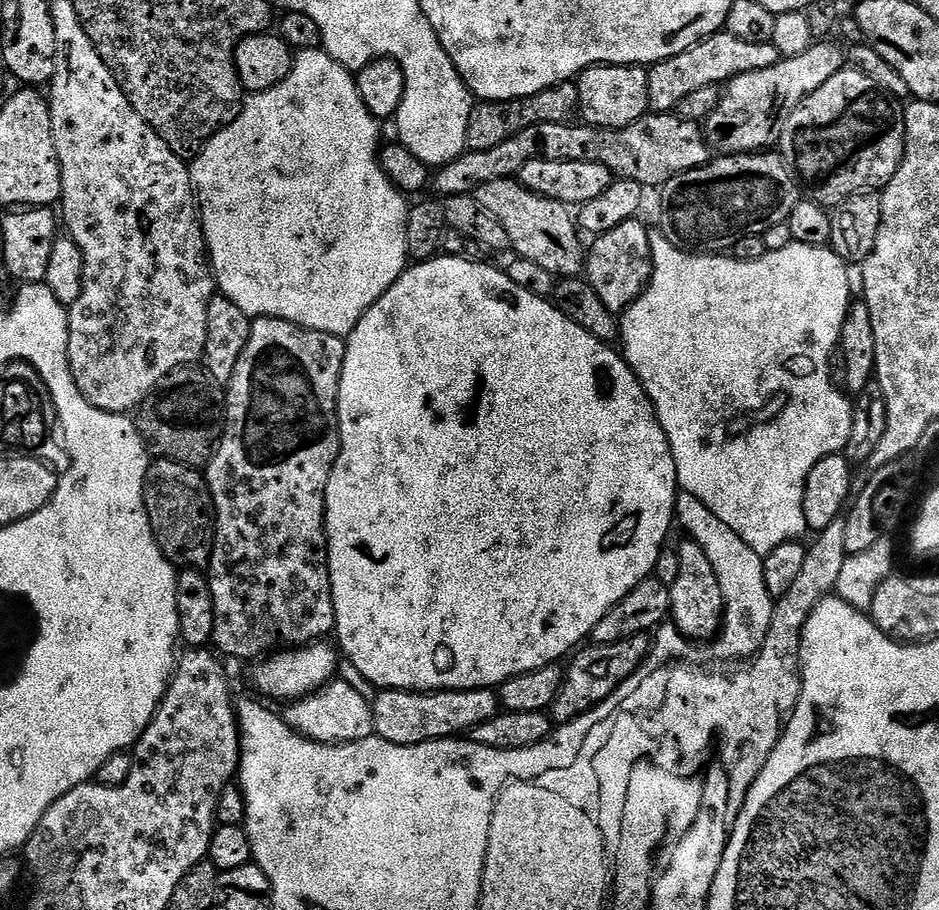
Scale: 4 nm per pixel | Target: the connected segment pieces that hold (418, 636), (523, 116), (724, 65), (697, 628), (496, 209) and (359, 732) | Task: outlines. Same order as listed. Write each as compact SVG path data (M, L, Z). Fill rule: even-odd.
M440 254L440 255L437 255L437 256L436 256L436 257L435 257L435 258L433 258L433 259L430 259L430 260L421 260L421 261L419 261L419 262L416 262L416 263L413 263L413 264L412 264L412 265L411 265L411 266L409 266L409 267L407 267L407 268L405 268L405 270L404 270L404 272L403 272L403 273L402 273L402 275L401 275L401 276L400 276L400 277L399 277L399 278L398 278L398 282L394 282L394 286L390 286L390 290L386 290L386 294L382 294L382 298L378 298L378 302L374 302L374 306L370 306L370 310L366 310L366 314L362 314L362 318L361 318L361 319L360 319L360 321L359 321L359 322L358 322L358 326L354 326L354 330L353 330L353 331L352 331L352 333L350 333L350 334L349 334L349 336L348 336L348 337L346 337L346 343L345 343L345 346L344 346L344 365L343 365L343 366L342 366L342 374L341 374L341 375L340 375L340 389L339 389L339 390L338 390L338 410L337 410L337 411L336 411L336 413L337 413L337 414L338 414L338 422L339 422L339 423L340 423L340 453L339 453L339 454L338 454L338 458L337 458L337 459L336 459L336 461L335 461L335 462L334 462L334 470L333 470L333 471L332 471L332 473L331 473L331 474L330 474L330 482L329 482L329 483L328 483L328 485L327 485L327 486L326 486L326 502L325 502L325 503L324 503L324 527L325 527L325 529L326 529L326 531L327 531L327 534L328 534L328 569L329 569L329 570L330 570L330 586L331 586L331 587L332 587L332 597L333 597L333 598L334 598L334 614L335 614L335 615L336 615L336 631L335 631L335 633L334 633L334 636L335 636L335 639L337 639L337 638L338 638L338 639L340 639L340 644L339 644L339 643L338 643L338 648L339 648L339 651L340 651L340 652L341 652L341 653L342 653L342 656L343 656L343 659L344 659L344 660L345 660L345 661L347 661L347 663L348 663L348 660L349 660L349 662L350 662L350 663L352 663L352 668L353 668L353 670L354 670L354 671L356 671L356 672L357 672L357 674L358 674L358 675L360 675L360 676L361 676L361 678L362 678L362 679L364 679L364 680L369 680L369 682L370 682L370 683L372 683L372 684L373 684L373 686L374 686L374 687L373 687L373 689L376 689L376 690L387 690L387 689L389 689L389 688L397 688L397 689L398 689L398 690L402 690L402 691L403 691L403 692L457 692L457 691L458 691L458 690L474 690L474 689L475 689L475 688L490 688L490 689L495 689L495 688L496 688L496 687L497 687L497 686L499 686L499 685L502 685L502 684L505 684L505 682L506 682L506 681L507 681L507 680L509 680L509 679L510 679L510 678L514 678L514 677L515 677L515 676L517 676L517 675L518 675L518 674L526 674L526 673L527 673L527 672L533 672L533 671L534 671L534 670L538 670L538 669L539 669L539 668L545 668L545 666L547 666L547 665L548 665L548 664L555 664L555 663L557 663L557 662L560 662L560 661L563 661L563 659L562 659L562 658L563 658L563 656L564 656L564 655L566 655L566 656L565 656L565 657L567 657L567 656L568 656L568 655L569 655L569 653L571 653L571 652L572 652L572 651L573 651L573 650L576 650L576 649L579 649L579 648L580 648L580 647L581 647L581 645L583 645L583 644L584 644L584 643L585 643L585 641L587 641L587 640L588 640L588 639L589 639L589 637L591 637L591 634L592 634L592 631L593 631L593 630L594 630L594 626L598 626L598 622L602 622L602 618L603 618L603 617L604 617L604 615L605 615L605 614L606 614L606 613L608 613L608 611L609 611L609 610L610 610L610 609L612 609L612 607L613 607L613 606L615 606L615 605L616 605L616 604L617 604L617 603L618 603L618 602L622 602L622 598L626 598L626 594L630 594L630 590L634 590L634 586L638 586L638 585L639 585L639 584L641 584L641 583L642 583L642 581L644 581L644 580L646 580L646 579L649 579L649 577L651 577L651 576L652 576L652 575L653 575L653 573L655 573L655 572L652 572L652 571L654 571L654 570L655 570L655 568L656 568L656 563L658 563L658 562L659 562L659 560L660 560L660 551L662 551L662 550L663 550L663 548L664 548L664 543L666 543L666 542L667 542L667 540L668 540L668 531L670 531L670 530L671 530L671 528L672 528L672 524L673 524L673 528L674 528L674 517L675 517L675 514L676 514L676 498L677 498L677 495L678 495L678 485L677 485L677 483L676 483L676 463L675 463L675 462L674 462L674 454L673 454L673 453L672 453L672 451L671 451L671 450L670 450L670 442L669 442L669 441L668 441L668 439L667 439L667 438L666 438L666 430L662 430L662 426L661 426L661 425L660 425L660 420L659 420L659 419L658 419L658 418L657 418L657 417L656 417L656 411L655 411L655 410L654 410L654 406L653 406L653 405L652 405L652 403L651 403L651 402L650 402L650 398L649 398L649 397L648 397L648 395L647 395L647 394L646 394L646 390L645 390L645 389L644 389L644 388L643 388L643 387L642 387L642 386L641 386L641 384L640 384L640 379L639 379L639 378L637 378L637 376L635 376L635 375L634 375L634 374L633 374L633 373L632 373L632 368L631 368L631 366L630 366L630 365L629 365L629 364L628 364L628 362L627 362L627 360L625 360L625 359L624 359L624 357L623 357L623 355L621 355L621 353L620 353L620 352L619 352L619 351L617 351L617 349L616 349L616 352L615 352L615 350L614 350L614 349L612 349L612 347L613 347L613 345L612 345L612 344L611 344L611 343L608 343L608 342L605 342L605 341L602 341L602 340L599 340L599 339L598 339L598 338L594 338L594 334L590 334L590 333L589 333L589 332L587 332L587 331L586 331L586 330L582 330L582 326L578 326L578 322L570 322L570 318L566 318L566 314L562 314L562 310L558 310L558 309L557 309L557 308L556 308L556 306L555 306L555 303L553 303L553 301L552 301L552 300L551 300L551 299L548 299L548 298L545 298L545 297L543 297L543 296L539 296L539 295L538 295L538 294L530 294L530 290L522 290L522 286L517 286L517 285L516 285L516 283L514 283L514 282L510 282L510 278L509 278L509 277L508 277L508 273L507 273L507 271L504 271L504 270L501 270L501 269L500 269L500 272L499 272L499 270L498 270L498 269L496 269L496 268L491 268L491 266L490 266L490 265L488 265L488 264L479 264L479 262L478 262L478 261L476 261L476 260L463 260L463 258L462 258L462 257L460 257L460 256L444 256L444 255L445 255L445 254Z
M563 80L561 84L550 86L538 94L530 94L526 98L485 100L473 103L470 122L466 122L467 151L491 150L492 147L506 142L506 138L514 138L514 134L530 126L538 126L546 122L571 124L577 119L579 110L578 90L572 80Z
M723 30L715 32L694 46L674 54L670 58L658 61L648 68L648 106L653 113L668 114L694 90L706 90L706 86L723 86L735 76L750 74L754 70L766 70L782 59L772 43L742 42L734 34Z
M684 538L680 544L680 549L676 552L676 581L671 581L672 590L672 610L670 613L671 623L676 625L677 632L689 641L708 640L719 633L724 623L724 599L722 598L722 586L720 585L720 573L717 565L706 558L702 546L690 538Z
M516 178L486 182L474 195L476 201L500 223L502 230L506 230L511 251L519 259L534 262L557 278L576 278L585 271L586 248L580 245L582 236L569 205L534 194Z
M337 678L323 688L287 705L282 715L295 732L320 744L349 744L373 735L372 705L352 684Z

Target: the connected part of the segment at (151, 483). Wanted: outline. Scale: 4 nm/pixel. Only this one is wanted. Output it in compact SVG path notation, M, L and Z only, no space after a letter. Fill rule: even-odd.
M153 459L144 479L144 505L150 518L150 526L164 557L177 569L207 569L212 548L216 545L216 512L212 509L212 495L207 479L197 469L188 468L173 460Z

